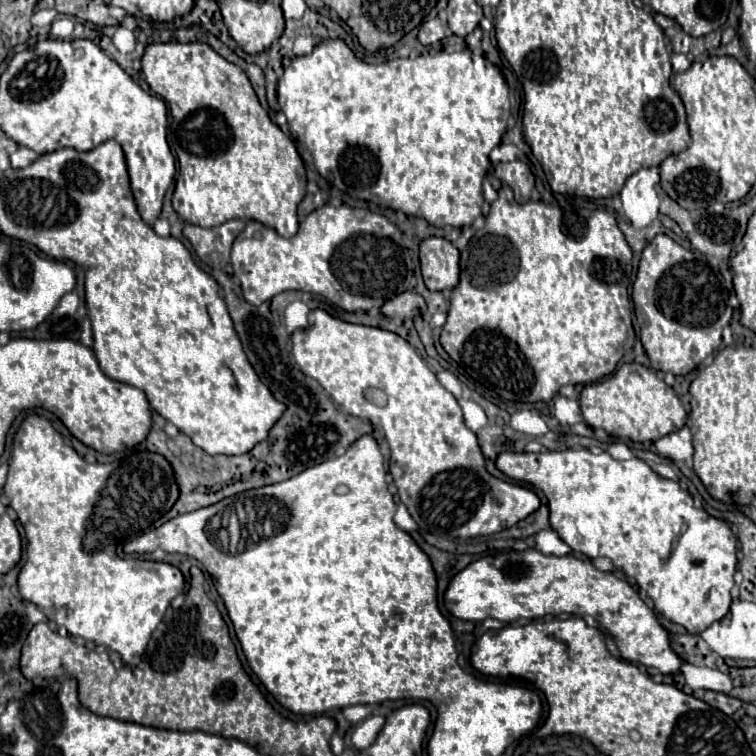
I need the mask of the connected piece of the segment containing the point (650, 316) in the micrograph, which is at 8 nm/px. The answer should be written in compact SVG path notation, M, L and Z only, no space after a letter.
M656 235L642 251L636 281L632 285L632 301L634 313L640 327L642 345L652 361L654 371L686 375L694 371L710 353L720 347L722 329L730 323L732 307L728 305L728 289L724 287L722 279L710 269L710 265L700 259L690 249L684 249L668 235Z

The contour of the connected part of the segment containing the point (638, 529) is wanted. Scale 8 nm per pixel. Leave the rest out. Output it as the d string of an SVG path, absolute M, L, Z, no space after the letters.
M588 449L544 453L506 451L498 457L496 467L510 479L530 483L548 497L550 525L574 551L590 559L612 559L618 569L636 579L638 587L648 593L658 613L672 623L686 627L688 633L702 633L730 611L730 591L738 569L738 541L732 533L732 525L712 517L704 509L696 509L692 495L684 491L678 481L660 477L642 459L632 457L628 461L616 461L608 453L594 455Z

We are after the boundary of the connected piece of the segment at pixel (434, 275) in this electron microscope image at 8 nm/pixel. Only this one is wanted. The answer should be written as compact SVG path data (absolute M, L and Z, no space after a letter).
M428 237L420 243L420 269L430 291L454 289L458 285L458 249L442 237Z

